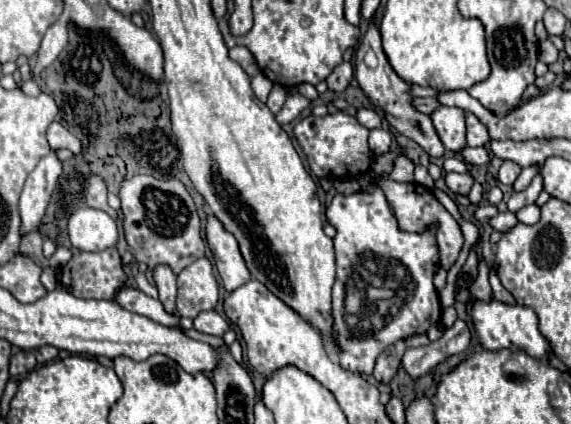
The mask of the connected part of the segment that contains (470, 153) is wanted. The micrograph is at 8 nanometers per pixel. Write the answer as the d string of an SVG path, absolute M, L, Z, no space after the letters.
M463 148L461 156L469 162L469 164L475 164L475 166L483 166L483 164L489 164L489 152L487 148Z

